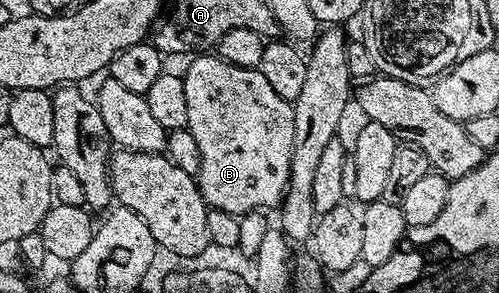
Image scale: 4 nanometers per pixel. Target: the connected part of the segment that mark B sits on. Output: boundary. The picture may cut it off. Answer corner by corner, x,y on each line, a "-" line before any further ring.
199,55
192,61
195,62
188,67
187,73
182,74
185,83
185,103
189,107
186,129
193,135
193,139
197,139
197,147
201,151
201,167
197,174
197,180
205,203
210,208
231,213
237,218
242,217
245,213
271,211
271,208
274,210
276,207
282,206
283,194
287,191
289,175
291,174
291,160
293,159
293,115
295,111
292,102
281,99
281,95
277,95
277,91
273,91
273,87
269,87
265,75
261,75
258,69
246,69
245,67
230,65
227,61
222,61
217,55

